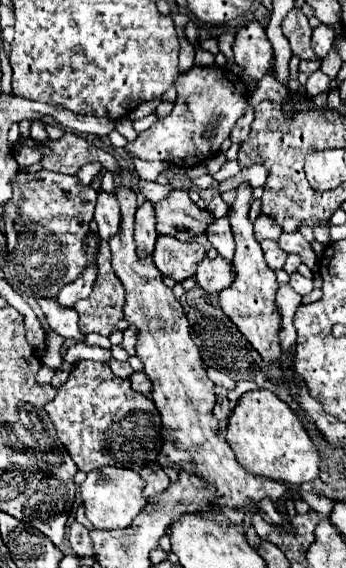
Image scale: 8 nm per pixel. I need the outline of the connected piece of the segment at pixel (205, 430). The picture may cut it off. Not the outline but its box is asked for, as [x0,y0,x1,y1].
[109,189,287,509]

